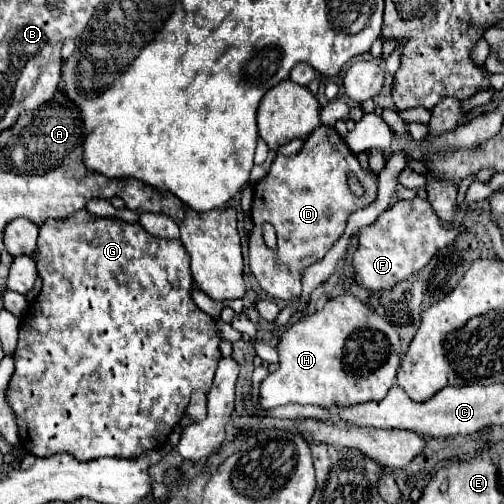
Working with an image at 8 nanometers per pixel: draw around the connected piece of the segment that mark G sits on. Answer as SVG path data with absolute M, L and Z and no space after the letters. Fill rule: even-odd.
M81 209L79 213L63 221L55 221L55 219L45 221L39 227L37 249L39 249L37 269L39 269L43 287L23 317L23 327L19 329L17 351L13 355L15 373L7 389L7 403L13 409L17 425L19 425L21 449L37 457L51 457L55 453L65 451L79 461L91 461L99 457L137 459L147 451L153 451L153 449L161 451L167 445L169 433L179 425L179 419L183 417L189 405L191 391L199 389L199 391L209 393L217 363L221 359L221 353L219 353L221 339L217 335L215 321L207 313L203 313L191 299L193 277L189 269L189 253L185 253L179 239L159 241L157 237L151 237L149 233L145 233L145 229L139 223L125 223L115 217L97 217L85 209Z

